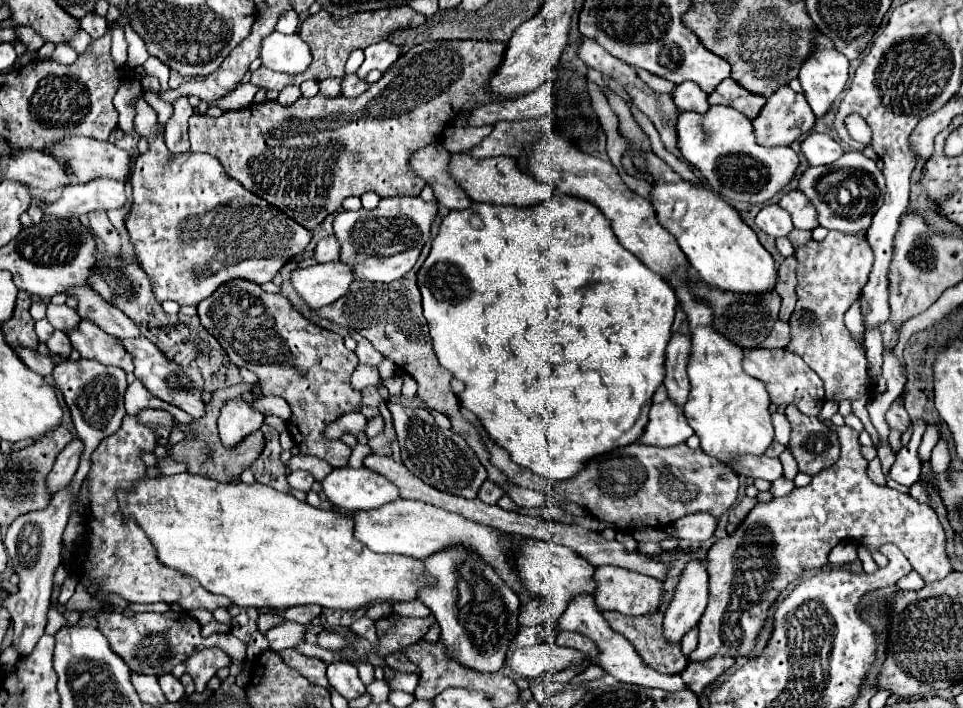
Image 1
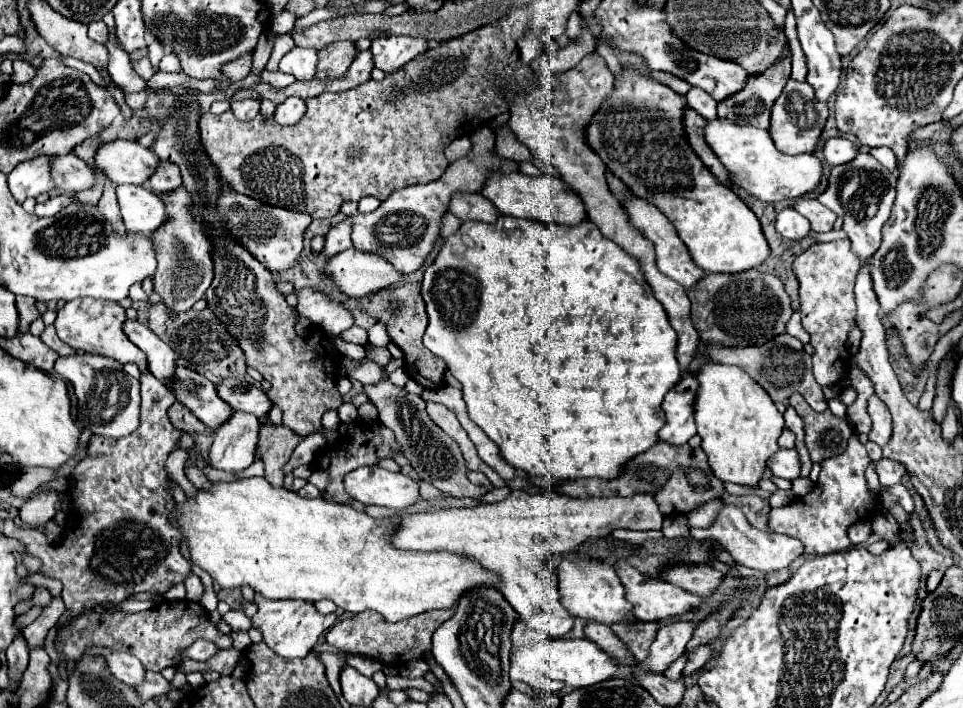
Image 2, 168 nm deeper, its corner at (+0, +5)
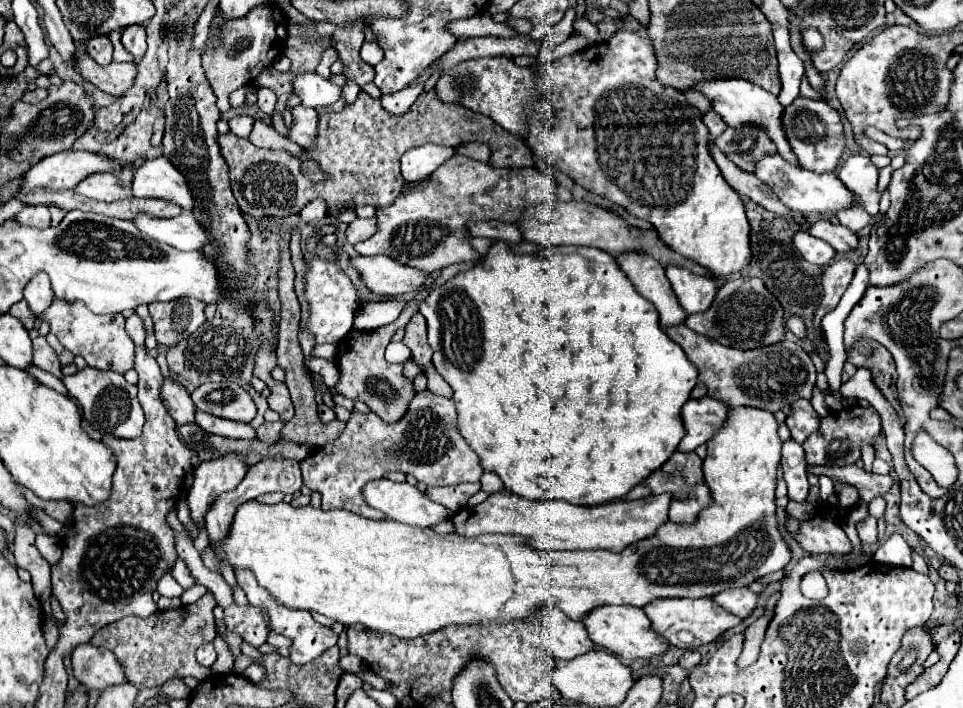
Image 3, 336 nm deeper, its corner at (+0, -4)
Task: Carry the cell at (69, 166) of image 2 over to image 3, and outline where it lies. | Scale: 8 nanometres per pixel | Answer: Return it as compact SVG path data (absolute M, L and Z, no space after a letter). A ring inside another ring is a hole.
M108 173L86 177L74 191L96 201L124 201L124 199L134 197L130 185L120 185L118 177L108 175Z

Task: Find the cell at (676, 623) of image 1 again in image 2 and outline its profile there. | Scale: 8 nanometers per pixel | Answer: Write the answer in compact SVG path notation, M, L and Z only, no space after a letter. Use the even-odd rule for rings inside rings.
M670 622L660 626L656 640L650 646L650 656L642 662L642 668L664 672L672 660L686 652L686 644L692 638L694 628L694 622Z

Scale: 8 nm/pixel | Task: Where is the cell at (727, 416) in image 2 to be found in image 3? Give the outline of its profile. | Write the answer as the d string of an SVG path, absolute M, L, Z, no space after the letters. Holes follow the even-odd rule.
M730 407L730 419L708 443L708 457L704 459L704 481L712 495L710 507L702 509L690 525L666 521L658 527L658 533L626 547L622 553L542 551L530 547L520 535L438 535L432 529L390 519L372 521L342 509L322 511L310 505L264 505L258 501L238 507L230 535L220 543L220 549L234 569L250 569L258 583L286 607L318 611L344 625L364 623L366 629L404 639L428 635L448 625L528 621L540 607L558 607L570 619L582 621L594 607L632 605L642 609L654 599L664 597L714 597L724 589L746 587L768 573L782 571L790 563L792 553L780 535L776 519L778 465L780 437L774 415L754 407Z

